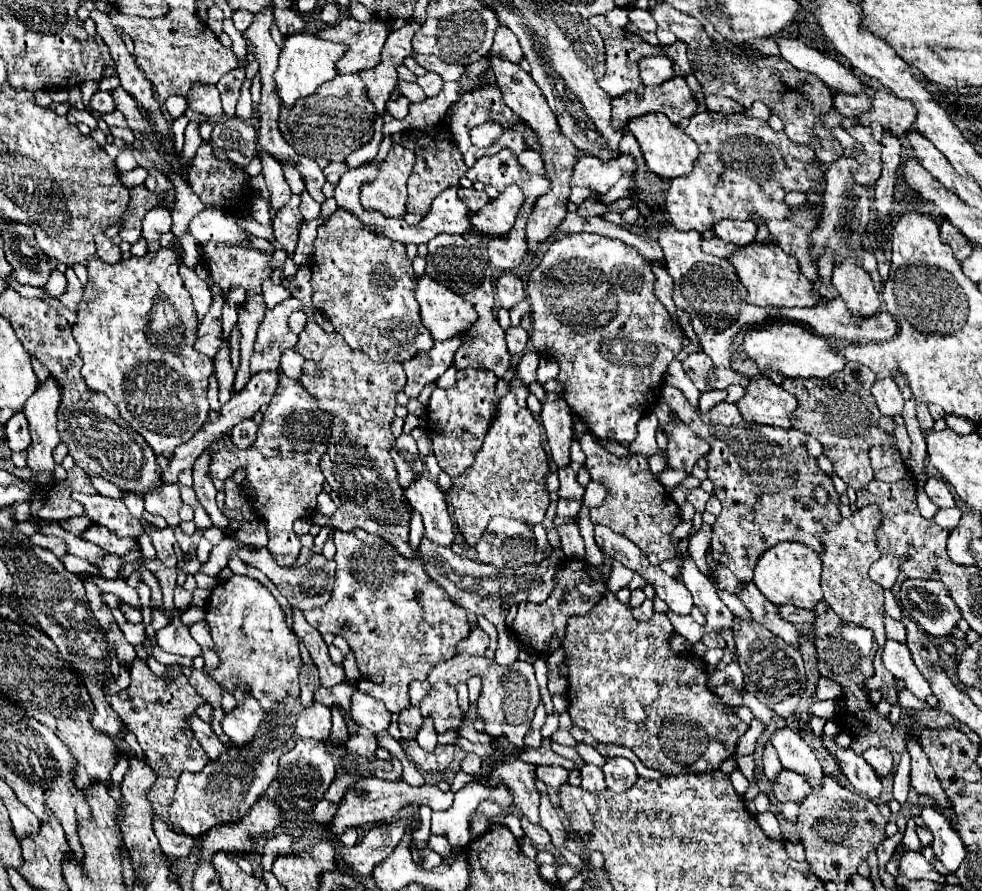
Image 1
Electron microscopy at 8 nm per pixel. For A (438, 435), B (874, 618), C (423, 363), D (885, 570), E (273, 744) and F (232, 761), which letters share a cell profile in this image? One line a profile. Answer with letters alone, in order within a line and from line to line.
A
B
C
D
E F

